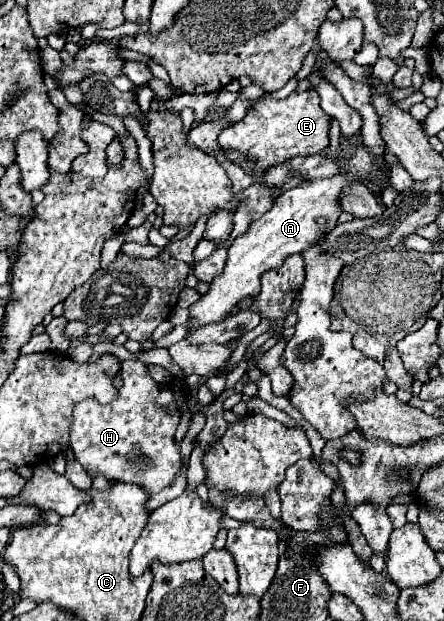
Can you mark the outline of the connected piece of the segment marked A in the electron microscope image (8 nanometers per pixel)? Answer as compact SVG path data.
M359 145L355 155L345 163L345 171L331 179L317 179L317 181L303 181L299 187L289 189L281 193L273 207L257 221L253 221L249 233L237 237L233 245L229 247L229 257L225 263L225 269L221 275L215 275L213 281L209 283L209 291L201 295L197 303L189 307L189 331L199 329L209 323L219 323L225 321L231 311L249 297L255 297L261 291L261 275L265 271L277 269L283 265L285 257L301 253L305 245L313 245L321 233L325 231L323 225L319 225L315 219L317 217L327 217L327 231L331 231L337 225L337 217L341 215L341 205L339 203L339 193L347 185L347 181L369 181L371 177L381 175L373 167L373 155L365 145Z

